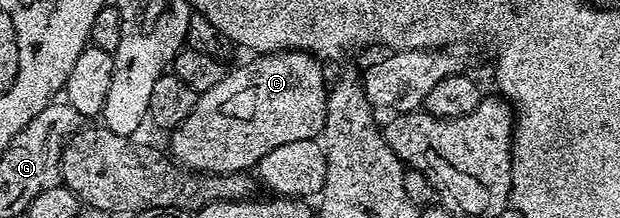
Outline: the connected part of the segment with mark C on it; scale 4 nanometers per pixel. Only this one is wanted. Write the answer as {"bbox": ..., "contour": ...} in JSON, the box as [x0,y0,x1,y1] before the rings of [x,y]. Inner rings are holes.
{"bbox":[170,50,329,174],"contour":[[[286,50],[275,54],[265,54],[263,56],[253,57],[253,62],[248,62],[245,66],[240,66],[237,70],[229,69],[225,73],[222,84],[218,84],[218,88],[210,88],[210,92],[199,95],[196,100],[196,106],[192,109],[192,114],[182,125],[175,127],[171,131],[172,150],[170,154],[177,163],[183,164],[187,169],[197,172],[207,172],[209,174],[230,174],[233,172],[244,172],[255,167],[262,156],[266,156],[266,152],[270,152],[274,148],[278,148],[278,144],[290,144],[290,140],[312,140],[315,134],[319,135],[324,129],[324,117],[328,111],[328,95],[329,91],[324,90],[324,70],[321,59],[307,53],[303,50]]]}

